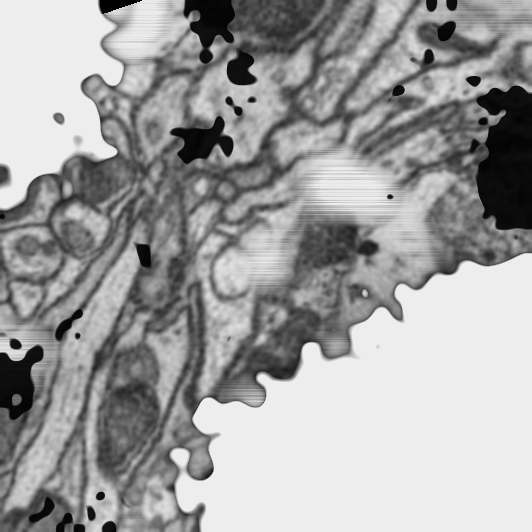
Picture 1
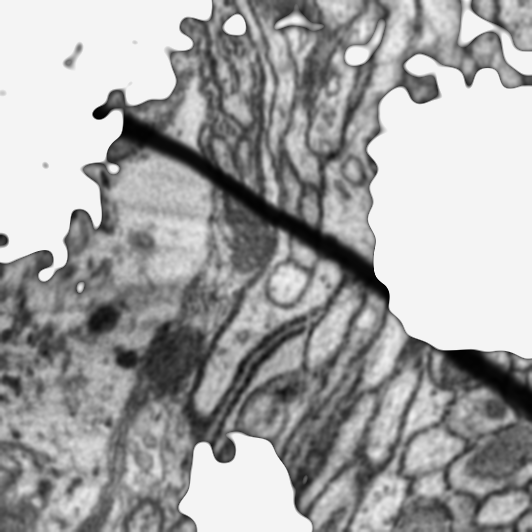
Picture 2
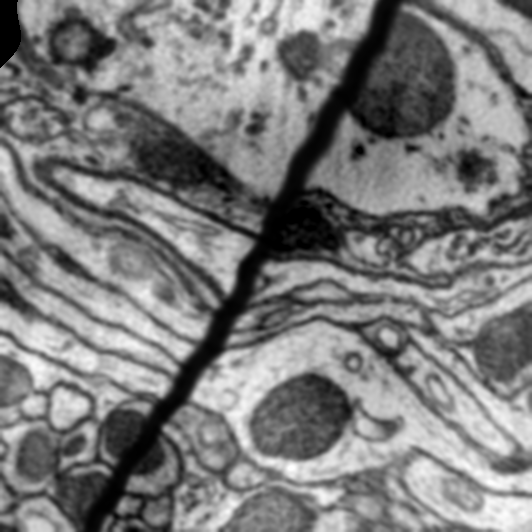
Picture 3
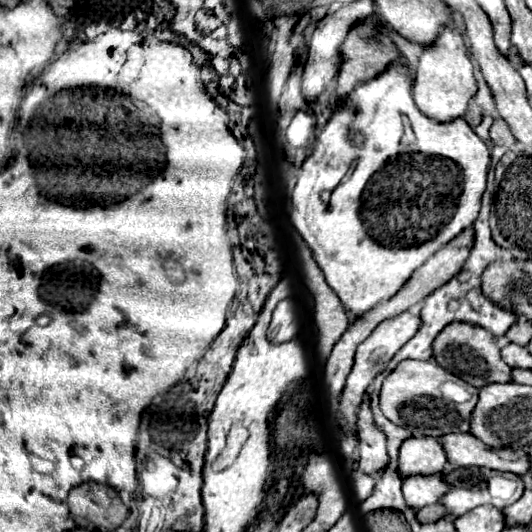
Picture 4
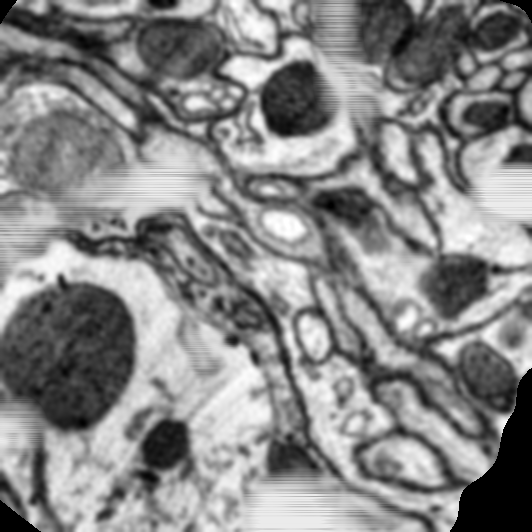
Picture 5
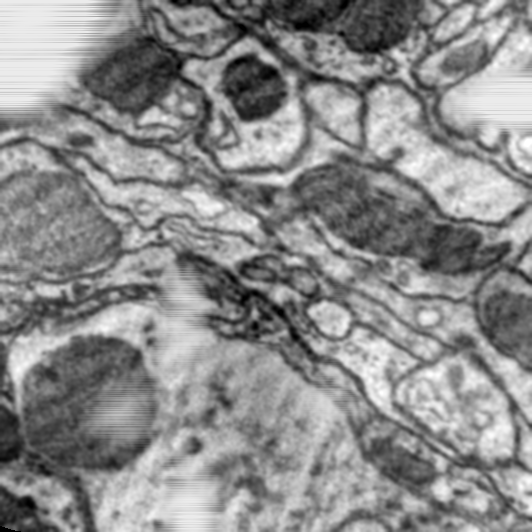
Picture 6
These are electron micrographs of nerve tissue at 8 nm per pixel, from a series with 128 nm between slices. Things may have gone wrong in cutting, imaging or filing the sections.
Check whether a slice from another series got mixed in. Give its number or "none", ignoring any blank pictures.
none

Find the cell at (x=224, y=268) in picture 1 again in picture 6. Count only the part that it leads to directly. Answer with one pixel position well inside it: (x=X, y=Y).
(x=335, y=319)

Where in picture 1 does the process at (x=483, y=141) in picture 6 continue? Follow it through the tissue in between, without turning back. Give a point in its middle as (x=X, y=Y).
(x=27, y=296)

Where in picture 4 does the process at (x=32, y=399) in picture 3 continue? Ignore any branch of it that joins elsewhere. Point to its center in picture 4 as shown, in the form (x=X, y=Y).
(x=424, y=490)

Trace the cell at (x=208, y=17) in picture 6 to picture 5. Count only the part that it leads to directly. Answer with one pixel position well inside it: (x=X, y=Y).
(x=262, y=30)

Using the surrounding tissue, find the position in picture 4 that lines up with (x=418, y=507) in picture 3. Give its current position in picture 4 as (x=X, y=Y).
(x=476, y=89)

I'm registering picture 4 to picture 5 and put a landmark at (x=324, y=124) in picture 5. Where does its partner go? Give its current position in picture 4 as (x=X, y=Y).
(x=398, y=245)

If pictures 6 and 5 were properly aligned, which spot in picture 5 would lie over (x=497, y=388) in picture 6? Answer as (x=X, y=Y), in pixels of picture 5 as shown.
(x=467, y=442)

